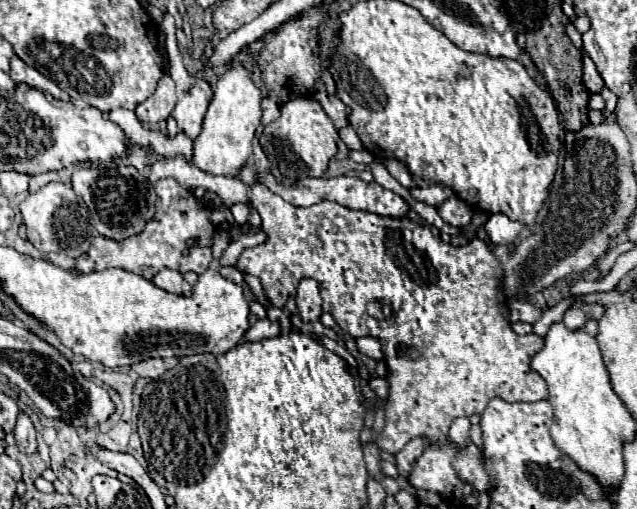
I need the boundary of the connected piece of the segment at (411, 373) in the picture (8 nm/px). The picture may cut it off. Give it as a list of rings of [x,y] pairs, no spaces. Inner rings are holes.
[[[158,160],[150,164],[150,182],[168,176],[176,178],[186,190],[202,186],[218,194],[224,206],[242,202],[258,210],[268,242],[246,248],[240,254],[236,268],[260,278],[270,304],[282,308],[286,298],[296,294],[300,278],[314,278],[320,286],[324,312],[330,312],[344,332],[352,338],[372,336],[380,340],[390,384],[390,396],[384,404],[386,424],[376,438],[380,450],[398,454],[416,436],[426,436],[434,444],[440,444],[446,440],[454,418],[482,414],[492,398],[502,398],[506,402],[538,402],[548,398],[546,382],[528,364],[530,356],[542,348],[542,336],[518,336],[512,330],[508,320],[508,298],[502,286],[504,272],[484,240],[472,238],[466,246],[452,246],[432,234],[428,226],[422,226],[408,216],[388,218],[372,212],[350,210],[328,200],[308,208],[296,208],[280,196],[274,196],[274,192],[270,192],[264,184],[248,186],[240,178],[214,176],[186,164],[186,160]],[[370,302],[378,302],[380,316],[372,316],[368,312]]]

